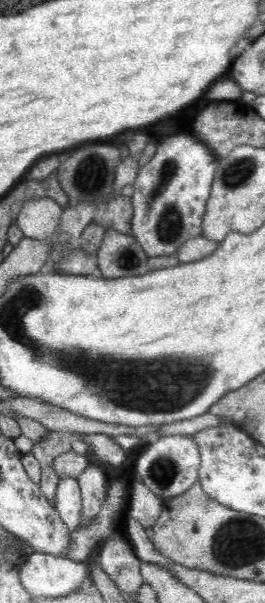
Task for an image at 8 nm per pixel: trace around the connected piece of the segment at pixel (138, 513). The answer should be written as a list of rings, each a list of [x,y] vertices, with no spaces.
[[[137,476],[132,480],[131,488],[125,506],[126,515],[136,519],[144,528],[154,527],[169,502],[152,494]]]

